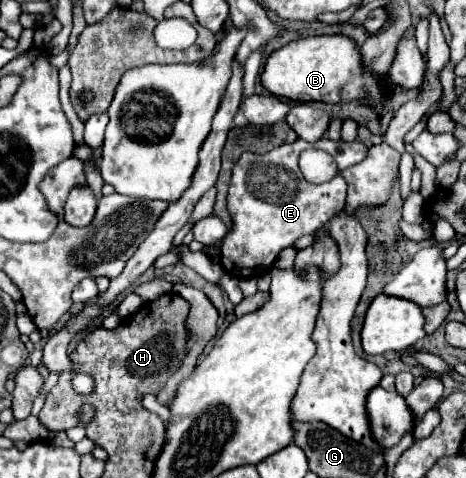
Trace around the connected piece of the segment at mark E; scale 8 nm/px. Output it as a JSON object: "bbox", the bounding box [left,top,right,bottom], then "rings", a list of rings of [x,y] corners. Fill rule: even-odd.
{"bbox":[221,137,367,279],"rings":[[[323,137],[321,141],[317,141],[313,145],[309,145],[303,139],[297,139],[295,143],[281,145],[263,155],[243,153],[233,167],[229,193],[227,193],[227,211],[233,219],[233,229],[221,245],[221,259],[227,263],[231,261],[231,265],[235,267],[235,273],[231,273],[231,275],[235,275],[237,279],[267,273],[275,265],[275,261],[283,249],[291,247],[301,235],[317,233],[319,229],[323,229],[329,223],[329,219],[335,217],[345,207],[347,185],[345,185],[343,177],[337,175],[329,183],[311,185],[299,173],[299,167],[297,167],[299,153],[309,147],[331,153],[333,159],[337,161],[339,171],[347,169],[349,165],[357,165],[359,161],[365,159],[365,153],[367,153],[367,145],[361,141],[333,143],[333,141],[329,141],[329,137]],[[255,171],[259,173],[257,177],[261,177],[261,179],[257,179],[257,187],[253,187],[253,191],[251,191],[247,179],[251,173],[255,175]]]}

